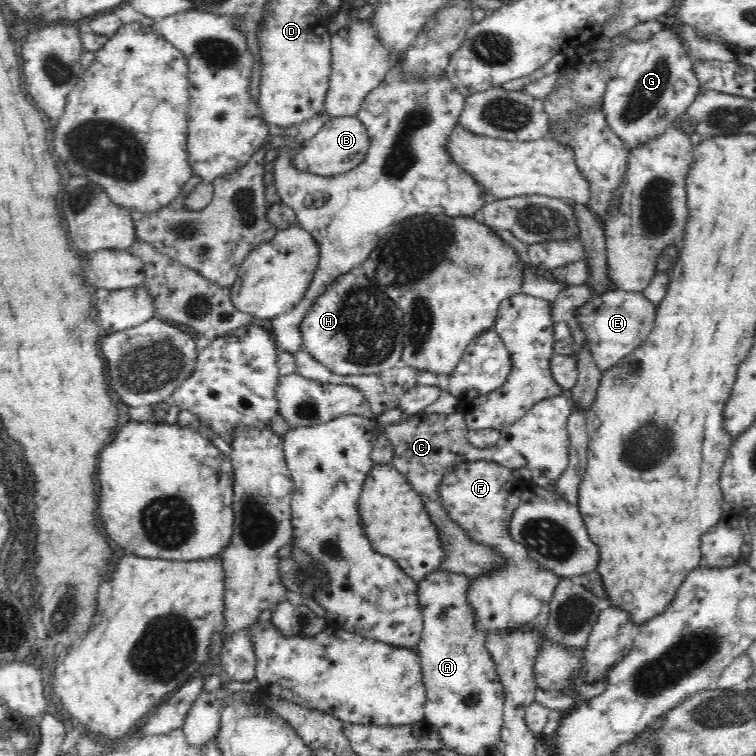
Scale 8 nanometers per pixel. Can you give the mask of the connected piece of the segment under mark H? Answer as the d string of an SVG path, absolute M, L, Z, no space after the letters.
M361 270L336 277L314 301L302 320L303 346L332 372L345 375L378 374L400 365L403 352L402 312L392 299L372 284Z

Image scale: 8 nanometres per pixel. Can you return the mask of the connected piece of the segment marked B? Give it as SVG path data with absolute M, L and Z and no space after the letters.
M357 116L331 117L294 156L293 167L318 176L338 176L364 162L370 146L370 135Z

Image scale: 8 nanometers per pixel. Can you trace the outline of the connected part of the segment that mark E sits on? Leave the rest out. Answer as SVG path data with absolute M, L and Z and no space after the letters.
M613 288L606 294L592 295L575 311L577 324L585 332L594 362L604 372L644 344L655 324L657 306L640 292L623 292Z

